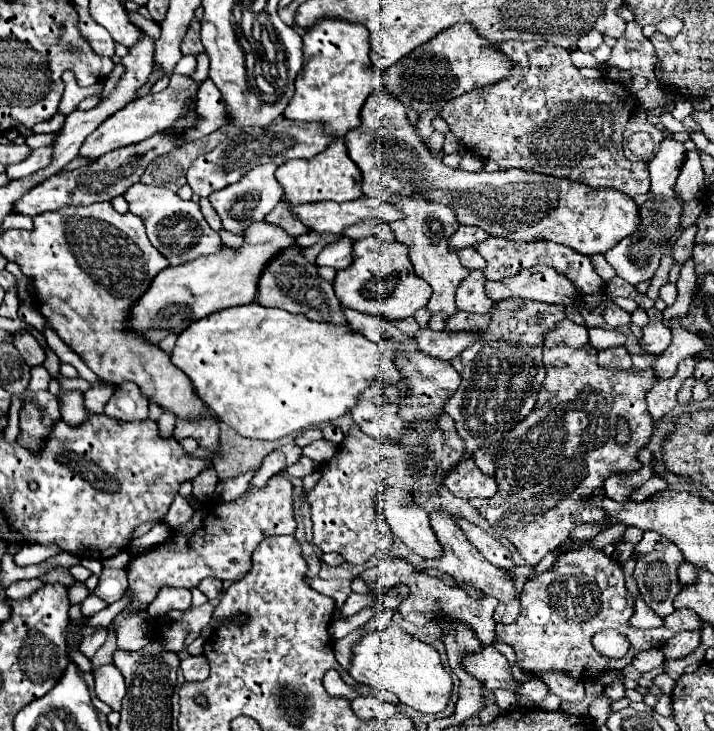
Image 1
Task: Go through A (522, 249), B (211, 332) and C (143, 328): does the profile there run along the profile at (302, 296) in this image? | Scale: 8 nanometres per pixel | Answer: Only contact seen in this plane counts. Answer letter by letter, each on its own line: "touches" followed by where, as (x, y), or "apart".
A: apart
B: touches (307, 317)
C: touches (265, 267)

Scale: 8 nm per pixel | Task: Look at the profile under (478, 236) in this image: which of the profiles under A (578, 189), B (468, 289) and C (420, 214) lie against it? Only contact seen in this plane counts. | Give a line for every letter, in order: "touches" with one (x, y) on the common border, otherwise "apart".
A: touches (478, 227)
B: apart
C: touches (448, 241)

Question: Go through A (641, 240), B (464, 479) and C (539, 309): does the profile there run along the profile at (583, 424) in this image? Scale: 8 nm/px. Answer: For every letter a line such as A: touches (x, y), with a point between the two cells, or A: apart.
A: apart
B: touches (491, 495)
C: touches (536, 394)

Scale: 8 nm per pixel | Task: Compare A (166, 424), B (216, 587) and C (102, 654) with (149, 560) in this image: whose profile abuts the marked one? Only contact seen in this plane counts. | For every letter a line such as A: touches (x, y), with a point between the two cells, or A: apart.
A: apart
B: touches (209, 576)
C: touches (116, 641)

